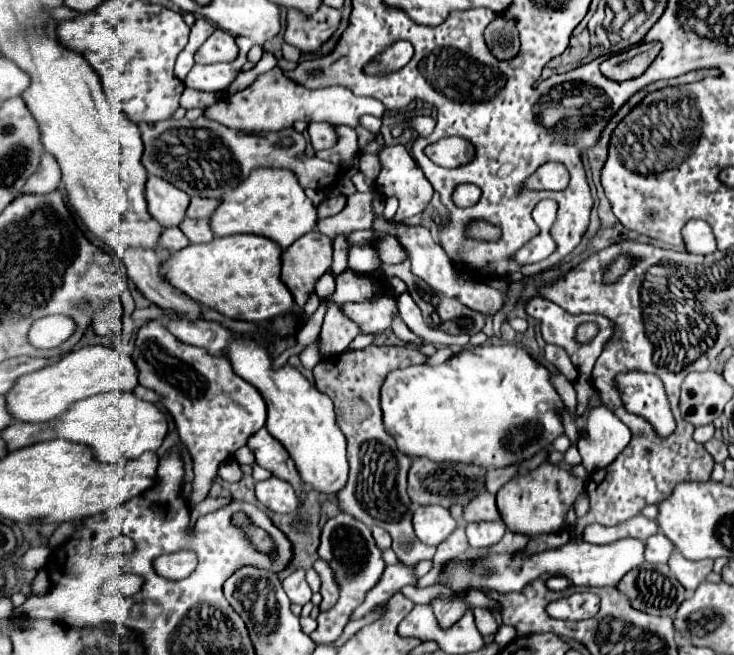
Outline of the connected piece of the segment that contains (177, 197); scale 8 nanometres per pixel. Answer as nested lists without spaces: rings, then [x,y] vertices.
[[[148,175],[144,195],[148,213],[164,227],[178,225],[184,219],[184,211],[190,203],[190,197],[184,191],[176,189],[172,183],[166,183],[156,175]]]

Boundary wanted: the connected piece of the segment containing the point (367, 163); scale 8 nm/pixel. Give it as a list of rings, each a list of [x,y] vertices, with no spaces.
[[[362,153],[360,155],[360,171],[370,177],[372,181],[376,181],[378,173],[380,173],[380,159],[376,155],[368,155],[368,153]]]

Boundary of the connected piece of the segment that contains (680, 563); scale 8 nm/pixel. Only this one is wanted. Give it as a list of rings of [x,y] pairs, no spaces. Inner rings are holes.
[[[672,553],[668,559],[668,567],[670,571],[676,575],[676,579],[688,589],[694,591],[704,577],[712,571],[712,559],[700,559],[700,561],[688,561],[684,559],[680,553]]]

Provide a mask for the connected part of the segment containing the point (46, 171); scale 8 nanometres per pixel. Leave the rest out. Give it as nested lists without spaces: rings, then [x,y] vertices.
[[[44,153],[38,169],[26,181],[26,185],[22,187],[20,193],[48,193],[48,191],[56,189],[58,185],[60,185],[58,161],[50,153]]]

